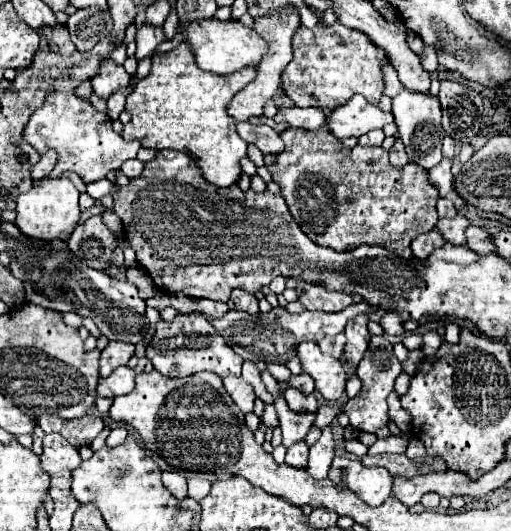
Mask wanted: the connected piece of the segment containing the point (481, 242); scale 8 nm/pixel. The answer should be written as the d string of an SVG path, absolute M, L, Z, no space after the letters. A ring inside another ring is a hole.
M469 226L467 228L467 248L471 248L477 254L491 254L491 252L495 252L491 236L479 226Z

